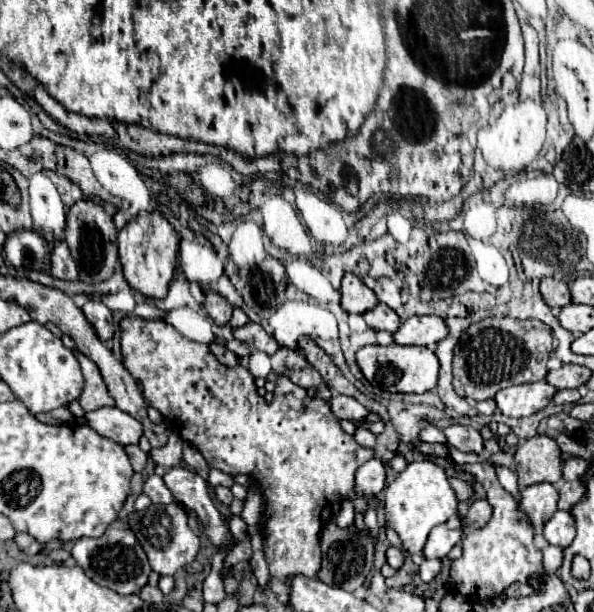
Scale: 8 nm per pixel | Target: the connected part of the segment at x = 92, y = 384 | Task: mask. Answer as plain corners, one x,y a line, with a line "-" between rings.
74,350
74,356
78,358
82,366
82,374
86,378
86,390
82,390
82,398
78,398
78,404
82,406
82,410
88,412
88,410
98,410
104,406
114,406
114,400
108,394
108,388
100,376
98,366
78,350

